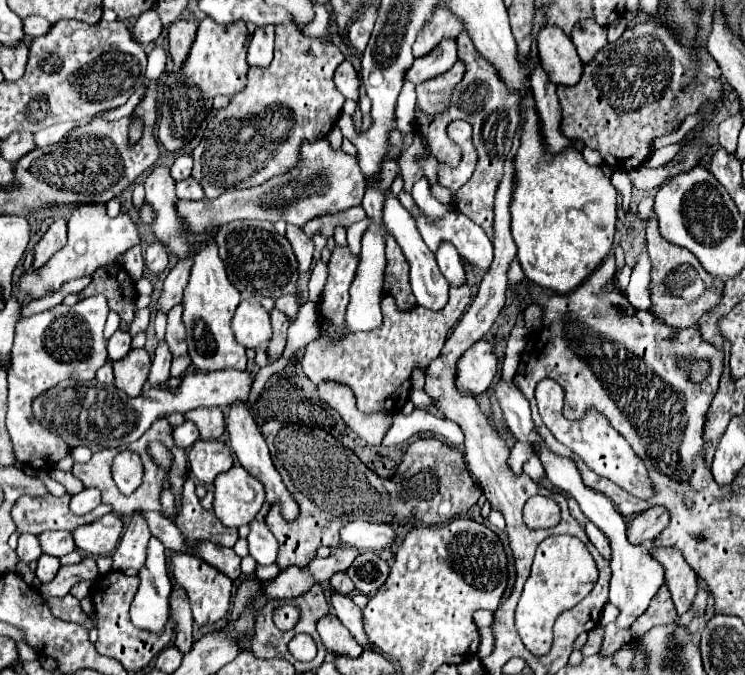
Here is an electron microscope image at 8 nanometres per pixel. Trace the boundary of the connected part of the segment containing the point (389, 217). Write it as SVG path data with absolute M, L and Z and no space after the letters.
M387 191L387 199L385 199L385 209L383 209L383 223L387 227L387 233L393 235L397 239L397 243L401 245L409 265L411 265L411 287L413 287L413 293L417 297L417 303L425 309L433 309L433 311L439 311L447 305L449 301L449 283L445 281L443 273L439 271L439 265L435 261L435 255L429 251L429 247L423 243L419 231L417 231L417 225L413 221L413 217L409 215L409 211L399 203L399 199L395 199L391 195L391 191Z

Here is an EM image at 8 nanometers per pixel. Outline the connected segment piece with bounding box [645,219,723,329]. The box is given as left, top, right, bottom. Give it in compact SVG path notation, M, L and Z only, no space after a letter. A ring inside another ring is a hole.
M647 219L645 221L645 245L647 245L647 255L649 255L649 261L651 261L651 285L649 285L649 293L651 293L651 307L649 311L659 317L665 325L669 327L675 327L675 329L685 329L685 327L697 327L697 319L713 309L721 297L723 297L723 283L721 279L715 279L715 277L709 277L709 273L701 267L699 259L679 247L679 245L673 245L669 241L665 241L659 231L657 231L657 221L655 219ZM685 279L703 279L705 283L705 291L701 293L699 299L695 301L685 301L681 297L681 291L683 291L683 281Z

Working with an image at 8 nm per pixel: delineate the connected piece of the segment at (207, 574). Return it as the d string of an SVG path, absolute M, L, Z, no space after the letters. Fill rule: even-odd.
M173 553L171 555L169 573L175 579L175 583L183 585L183 589L185 589L185 593L189 597L189 603L191 603L191 611L193 611L193 621L195 623L199 623L199 625L217 623L229 611L233 581L227 575L223 575L221 571L217 571L215 567L207 565L199 557L185 555L185 553Z

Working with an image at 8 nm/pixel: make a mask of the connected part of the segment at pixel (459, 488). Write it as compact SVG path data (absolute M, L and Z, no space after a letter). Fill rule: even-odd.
M271 419L261 427L261 431L271 449L275 469L281 473L283 483L301 507L299 521L287 523L279 515L279 509L269 509L265 519L269 531L279 543L275 563L281 571L291 565L307 567L317 557L321 545L339 545L339 529L347 521L367 519L391 523L415 515L417 523L441 525L447 519L465 515L479 501L479 485L471 479L463 453L439 439L417 439L411 443L403 463L399 465L395 483L369 471L351 449L343 447L323 429Z

